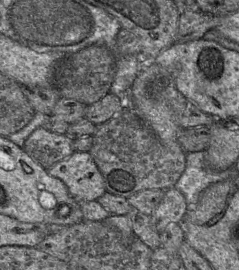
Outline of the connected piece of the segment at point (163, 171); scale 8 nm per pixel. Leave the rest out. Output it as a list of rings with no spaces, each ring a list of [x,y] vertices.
[[[123,108],[113,118],[95,125],[95,132],[92,135],[92,147],[89,153],[103,176],[106,191],[125,198],[143,190],[167,190],[175,187],[186,167],[187,153],[179,142],[163,144],[133,108]]]

